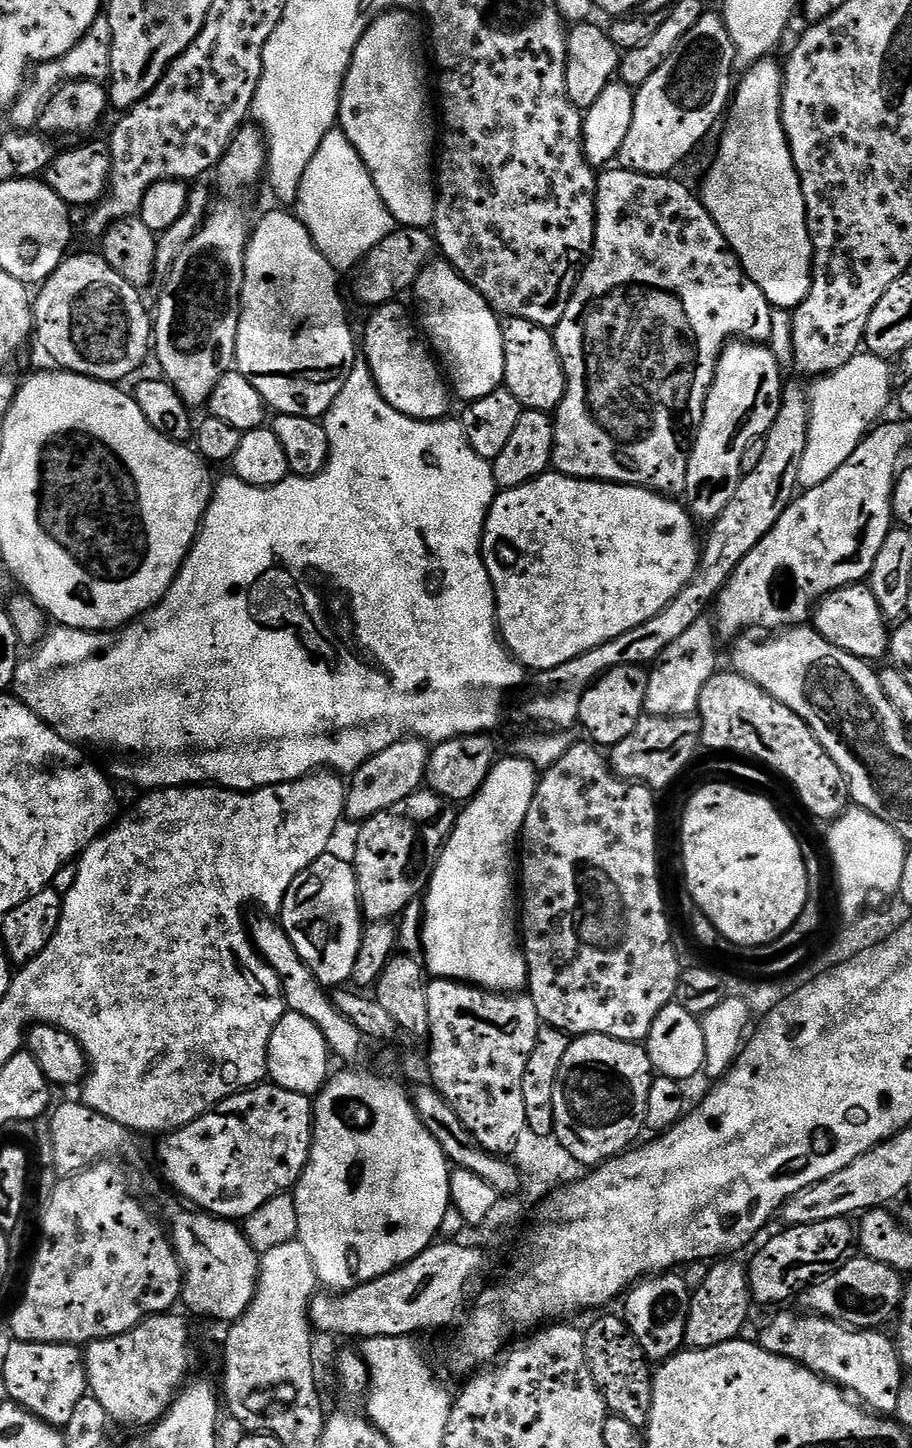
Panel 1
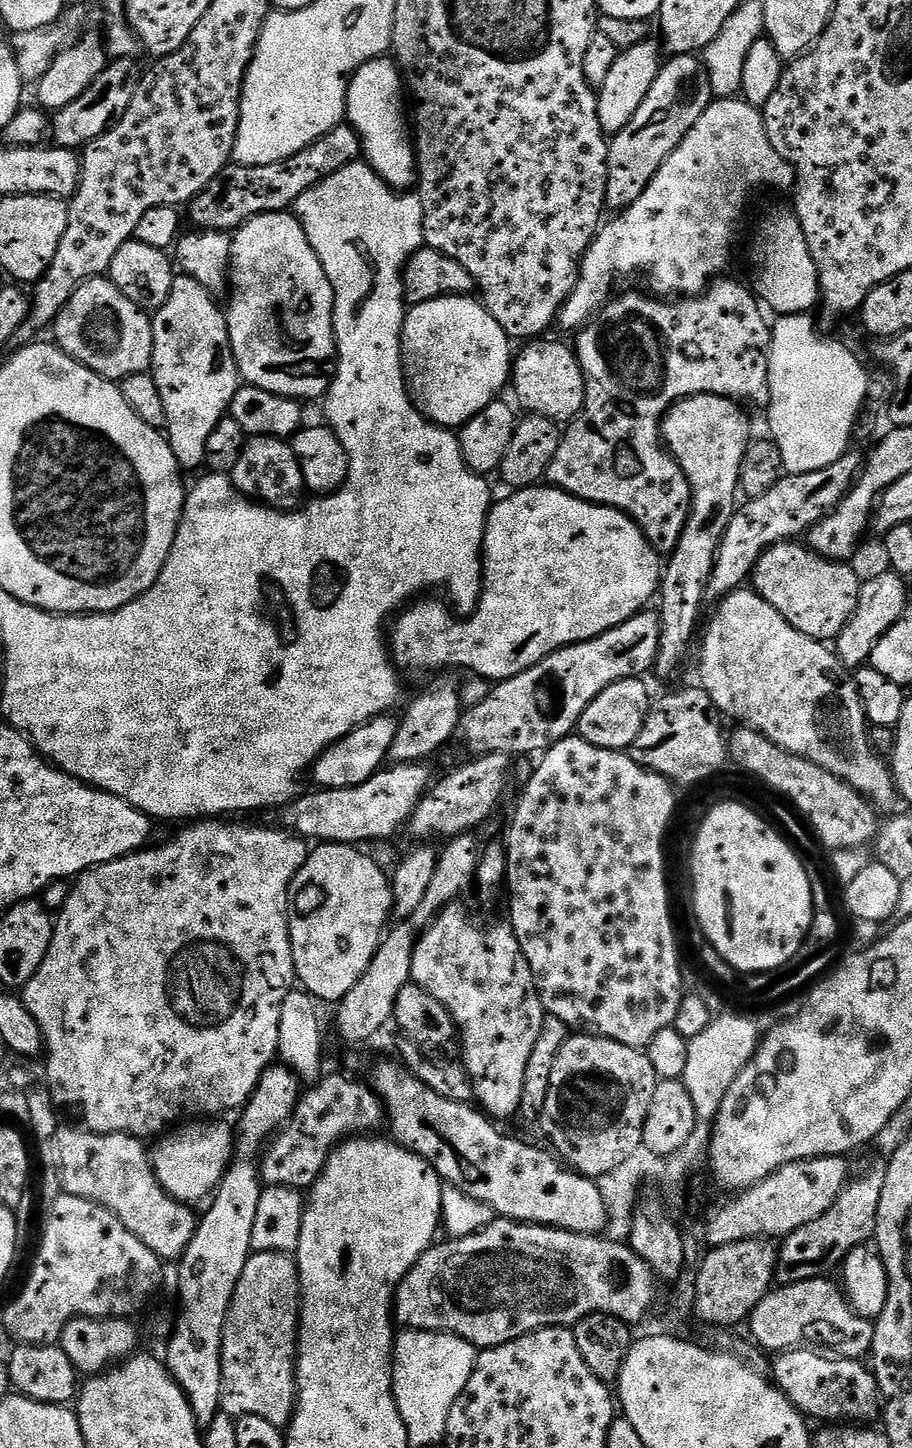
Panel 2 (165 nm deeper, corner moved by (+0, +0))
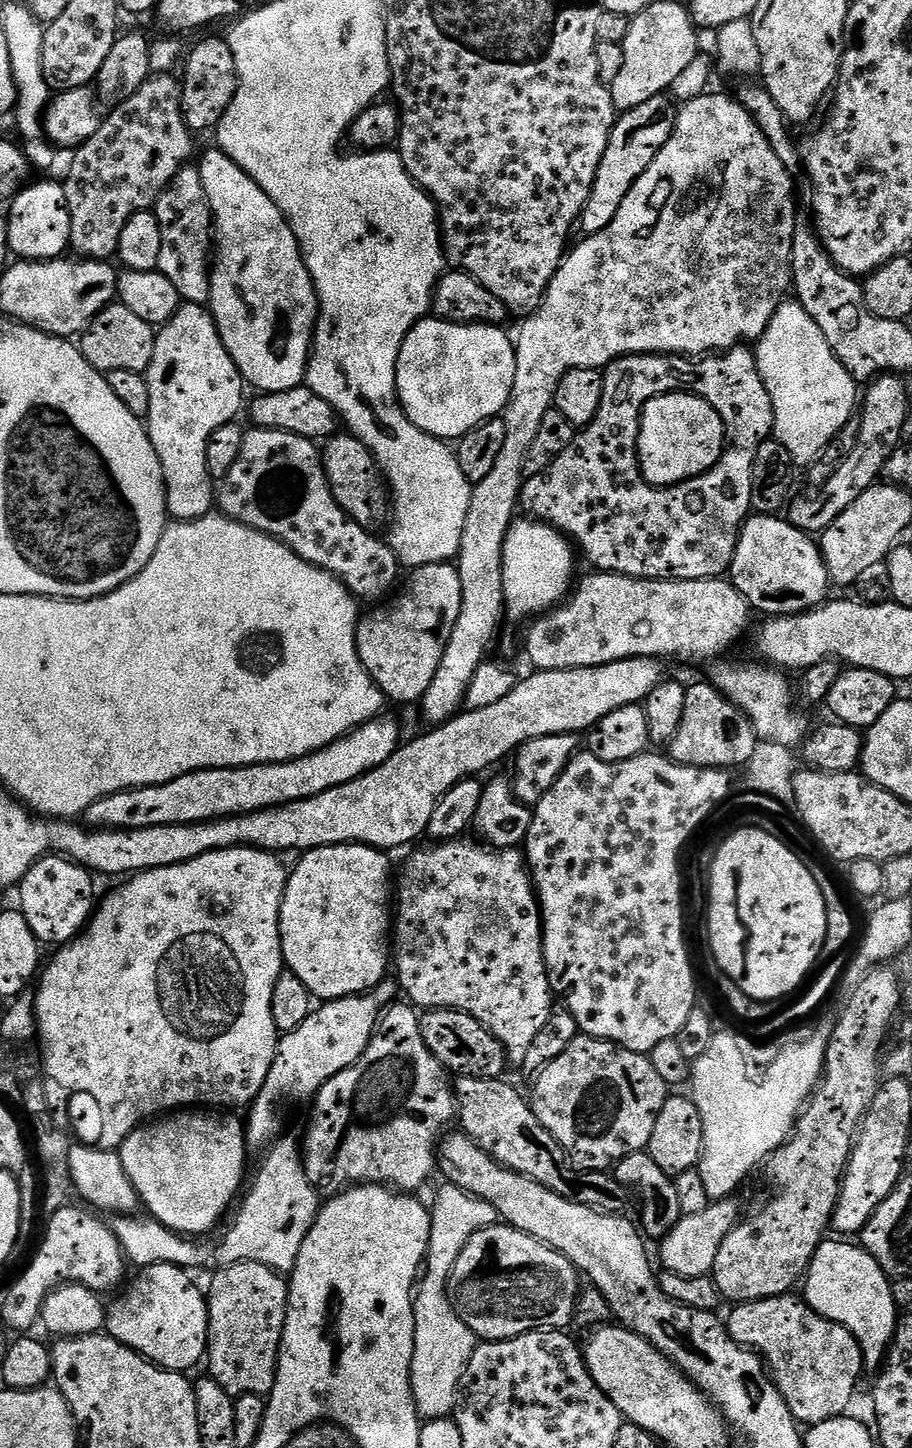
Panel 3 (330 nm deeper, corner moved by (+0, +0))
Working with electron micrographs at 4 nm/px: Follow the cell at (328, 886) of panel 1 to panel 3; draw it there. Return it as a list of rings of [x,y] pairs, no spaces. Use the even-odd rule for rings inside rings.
[[[335,844],[329,848],[313,848],[303,853],[291,869],[288,885],[284,891],[284,901],[280,907],[280,941],[284,951],[284,962],[289,973],[297,976],[308,988],[313,997],[321,1001],[341,1000],[344,996],[358,996],[383,982],[390,972],[390,933],[394,928],[394,868],[379,848],[370,848],[367,844]]]

